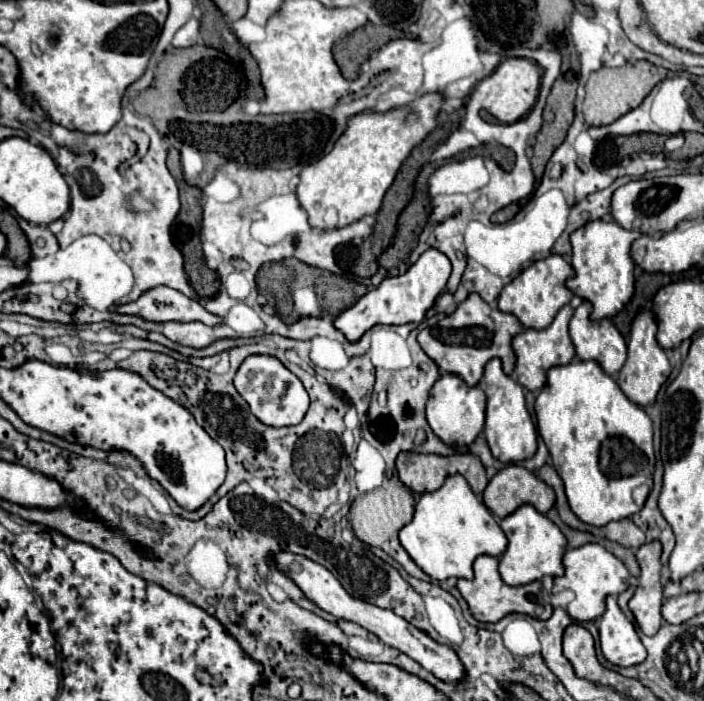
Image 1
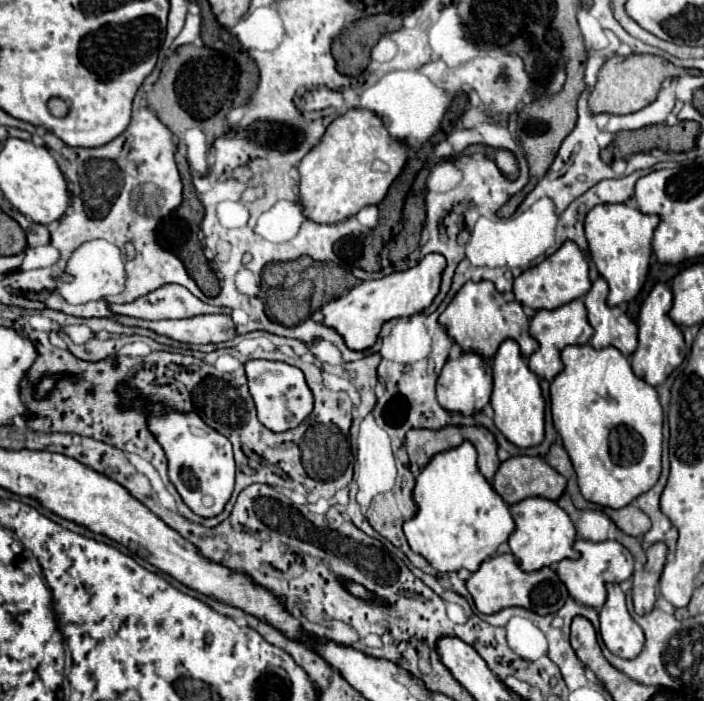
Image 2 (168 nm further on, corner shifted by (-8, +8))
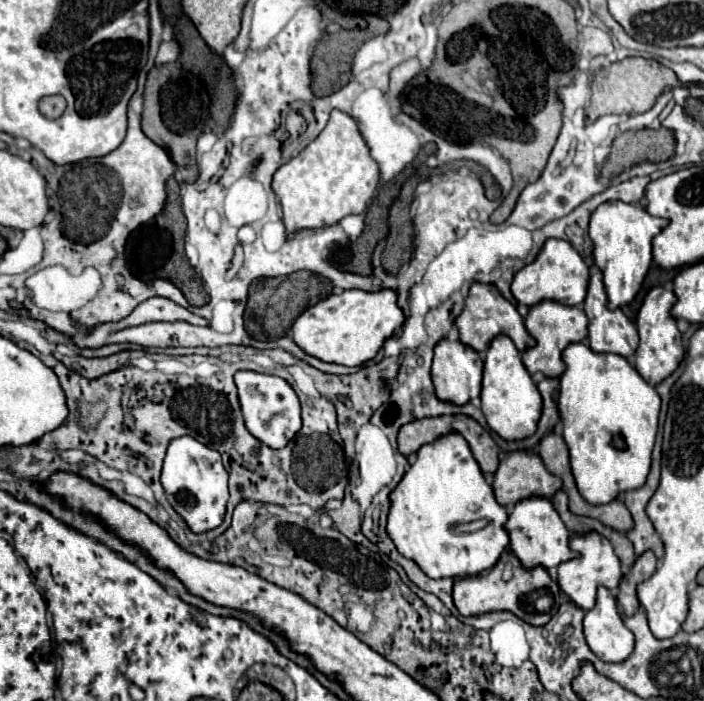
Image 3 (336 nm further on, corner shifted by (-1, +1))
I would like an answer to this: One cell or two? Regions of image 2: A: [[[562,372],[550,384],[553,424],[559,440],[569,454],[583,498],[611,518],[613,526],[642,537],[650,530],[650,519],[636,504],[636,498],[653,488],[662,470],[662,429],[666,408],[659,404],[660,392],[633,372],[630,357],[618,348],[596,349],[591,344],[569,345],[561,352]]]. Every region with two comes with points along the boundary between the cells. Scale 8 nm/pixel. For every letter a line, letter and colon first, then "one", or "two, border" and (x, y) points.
A: two, border (635, 501), (633, 500), (618, 508), (606, 506), (601, 508)

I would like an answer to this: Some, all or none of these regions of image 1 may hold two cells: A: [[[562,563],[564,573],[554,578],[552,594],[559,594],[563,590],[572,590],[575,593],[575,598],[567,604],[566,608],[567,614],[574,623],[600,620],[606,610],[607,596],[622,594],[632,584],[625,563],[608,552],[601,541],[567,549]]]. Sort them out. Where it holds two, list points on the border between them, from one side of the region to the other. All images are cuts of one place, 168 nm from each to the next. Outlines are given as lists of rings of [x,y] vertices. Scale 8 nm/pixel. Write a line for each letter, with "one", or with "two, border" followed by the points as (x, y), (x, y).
A: one

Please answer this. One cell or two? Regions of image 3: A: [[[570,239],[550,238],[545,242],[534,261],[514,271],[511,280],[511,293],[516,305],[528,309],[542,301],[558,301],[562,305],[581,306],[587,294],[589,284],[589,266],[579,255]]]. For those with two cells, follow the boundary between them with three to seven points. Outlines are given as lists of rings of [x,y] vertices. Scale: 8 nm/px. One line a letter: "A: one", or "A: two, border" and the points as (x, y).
A: one

